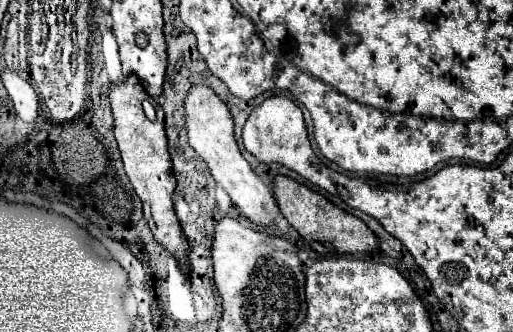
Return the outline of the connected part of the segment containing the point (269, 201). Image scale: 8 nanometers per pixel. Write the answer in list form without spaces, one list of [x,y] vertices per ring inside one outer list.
[[[196,85],[190,89],[186,101],[186,131],[188,131],[188,143],[192,143],[192,149],[198,153],[198,157],[208,165],[212,177],[224,191],[230,195],[232,203],[256,225],[268,227],[274,223],[274,217],[280,213],[276,199],[270,191],[270,187],[252,171],[248,161],[242,157],[236,139],[234,139],[234,121],[226,107],[226,103],[208,87],[208,85]]]

